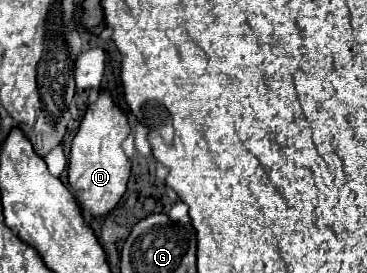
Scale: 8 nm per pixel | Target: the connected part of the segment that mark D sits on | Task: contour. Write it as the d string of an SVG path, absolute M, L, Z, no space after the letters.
M101 89L87 107L69 155L69 185L73 193L81 193L79 203L87 219L105 215L115 209L121 195L125 193L131 175L131 163L123 151L123 141L127 135L127 115L119 107L115 107L111 93L107 89Z

